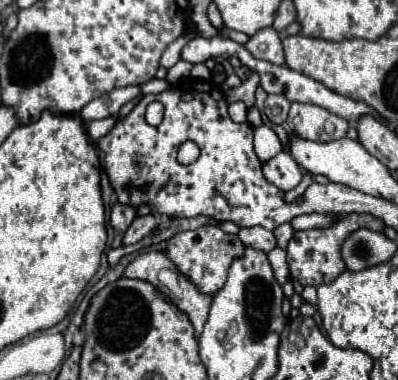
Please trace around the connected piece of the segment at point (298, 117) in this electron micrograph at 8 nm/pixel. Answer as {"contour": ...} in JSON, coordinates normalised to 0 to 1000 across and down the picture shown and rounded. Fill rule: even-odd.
{"contour":[[[734,271],[719,329],[724,345],[739,345],[739,355],[759,355],[759,366],[779,366],[779,371],[834,371],[834,366],[854,366],[869,355],[874,339],[874,318],[864,318],[859,308],[799,282],[799,276],[779,276],[779,271]],[[834,318],[839,324],[839,350],[819,350],[814,345],[814,324]]]}

